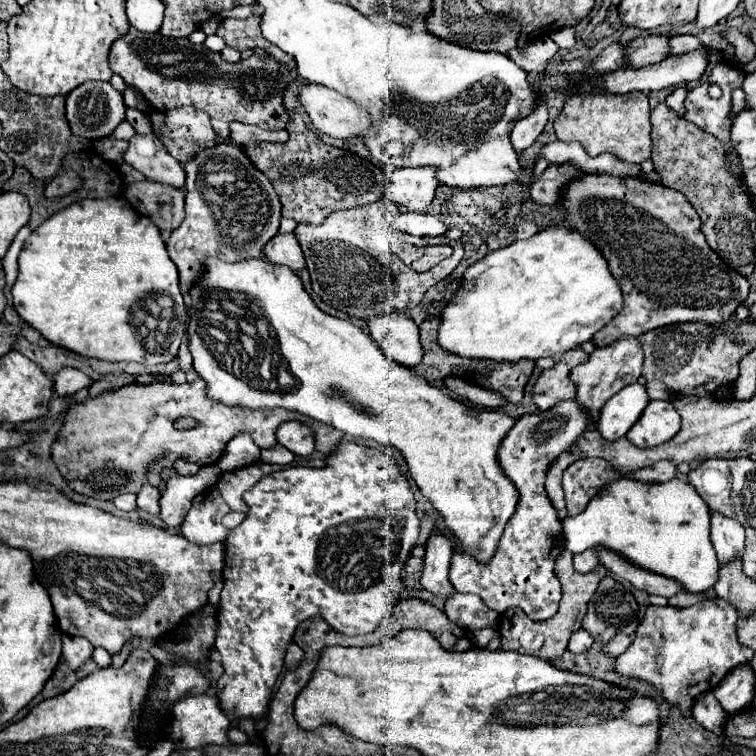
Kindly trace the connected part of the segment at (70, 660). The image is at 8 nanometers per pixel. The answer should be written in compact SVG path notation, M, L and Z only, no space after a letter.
M63 634L63 654L61 660L69 664L71 670L77 670L93 656L93 644L81 636L69 636Z

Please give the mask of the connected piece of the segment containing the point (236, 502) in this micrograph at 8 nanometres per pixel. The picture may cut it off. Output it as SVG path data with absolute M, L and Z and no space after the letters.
M265 462L251 464L251 466L245 466L245 468L237 470L237 472L225 474L225 476L217 482L217 486L219 486L219 490L221 490L223 500L229 504L231 510L235 510L235 512L245 512L243 492L249 490L253 484L257 484L263 476L267 476L267 474L284 468L285 466L265 464Z

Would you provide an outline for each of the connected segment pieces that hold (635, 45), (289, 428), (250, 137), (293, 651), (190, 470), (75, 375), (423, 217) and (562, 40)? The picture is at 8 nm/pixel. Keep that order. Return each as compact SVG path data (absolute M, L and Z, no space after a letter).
M641 34L639 38L629 42L629 64L635 68L659 62L659 54L663 58L669 56L669 40L671 34Z
M285 422L281 428L277 428L277 442L291 450L295 456L309 458L315 454L313 446L313 432L309 426L301 422Z
M233 122L231 124L231 142L245 146L251 142L285 142L289 138L287 130L263 130L251 124L241 124L241 122Z
M291 642L291 644L289 644L287 647L287 655L284 663L284 666L287 670L298 667L304 656L304 651L299 649L300 647L297 646L297 644L293 643L294 642Z
M179 458L177 464L175 464L175 472L181 474L181 476L193 476L193 474L197 474L197 470L199 470L199 466L185 460L185 458Z
M63 368L55 374L55 392L59 396L73 396L83 388L91 386L91 378L77 368Z
M399 212L397 216L393 216L393 228L413 236L421 236L421 234L439 236L445 232L445 226L439 218L421 212Z
M573 26L561 28L559 32L551 34L551 38L557 42L559 48L573 48L573 44L575 44L575 28Z

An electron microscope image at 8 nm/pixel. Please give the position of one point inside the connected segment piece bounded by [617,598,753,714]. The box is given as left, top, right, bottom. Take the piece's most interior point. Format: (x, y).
(684, 652)

